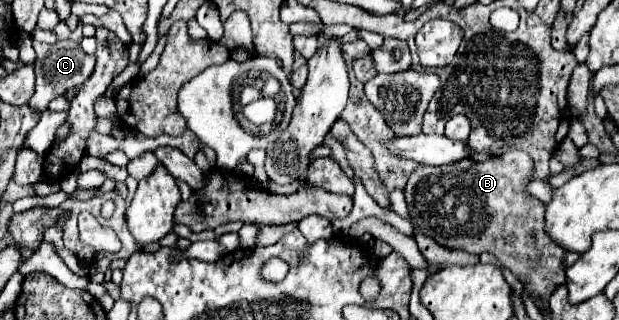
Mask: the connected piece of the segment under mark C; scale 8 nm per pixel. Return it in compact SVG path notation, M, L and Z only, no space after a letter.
M56 41L54 45L46 45L46 43L34 43L32 47L36 51L36 63L34 63L34 71L36 71L36 91L32 95L32 99L28 101L28 107L32 107L32 111L46 111L48 103L60 95L66 93L66 89L70 87L80 87L94 69L96 59L86 55L78 43L74 41Z

